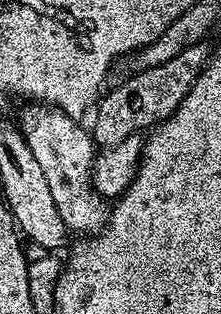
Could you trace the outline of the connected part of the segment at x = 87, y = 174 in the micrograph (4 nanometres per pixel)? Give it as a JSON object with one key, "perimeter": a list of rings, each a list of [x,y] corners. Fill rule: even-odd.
{"perimeter":[[[28,104],[18,119],[18,127],[42,168],[66,230],[76,236],[92,236],[108,223],[110,206],[104,203],[105,195],[95,190],[94,143],[91,133],[80,124],[51,104]]]}

